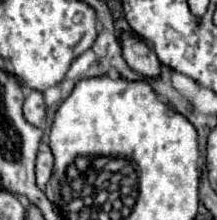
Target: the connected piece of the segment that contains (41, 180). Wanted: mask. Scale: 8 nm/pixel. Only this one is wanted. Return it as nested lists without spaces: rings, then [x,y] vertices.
[[[41,144],[37,154],[37,186],[41,190],[45,190],[45,184],[49,182],[51,174],[53,174],[53,154],[47,144]]]

